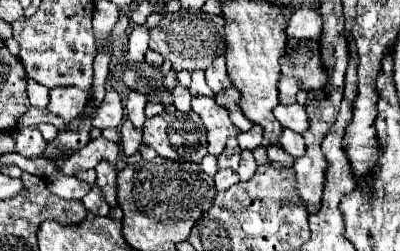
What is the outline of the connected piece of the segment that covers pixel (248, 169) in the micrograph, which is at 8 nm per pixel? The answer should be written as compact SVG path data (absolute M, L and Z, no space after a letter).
M244 150L244 152L242 152L242 158L240 158L240 168L238 168L240 180L250 180L250 176L254 174L254 170L256 170L254 156L252 156L250 150Z

